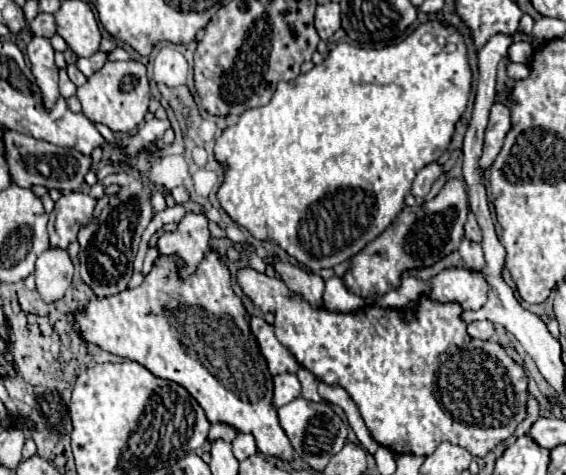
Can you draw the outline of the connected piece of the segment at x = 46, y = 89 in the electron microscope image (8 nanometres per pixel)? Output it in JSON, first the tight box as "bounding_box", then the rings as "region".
{"bounding_box":[28,35,58,109],"region":[[[34,35],[28,45],[28,59],[32,63],[32,73],[38,81],[38,87],[44,97],[46,109],[58,99],[58,67],[54,63],[54,47],[48,37]]]}

